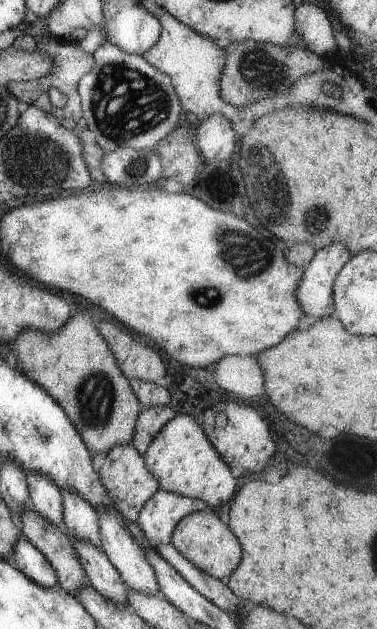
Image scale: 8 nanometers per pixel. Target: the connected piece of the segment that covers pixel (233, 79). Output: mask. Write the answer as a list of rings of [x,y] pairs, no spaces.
[[[233,40],[221,45],[224,51],[224,64],[219,80],[220,96],[236,108],[286,94],[300,77],[318,72],[323,67],[332,68],[332,65],[315,52],[303,48],[278,46],[253,40]]]

